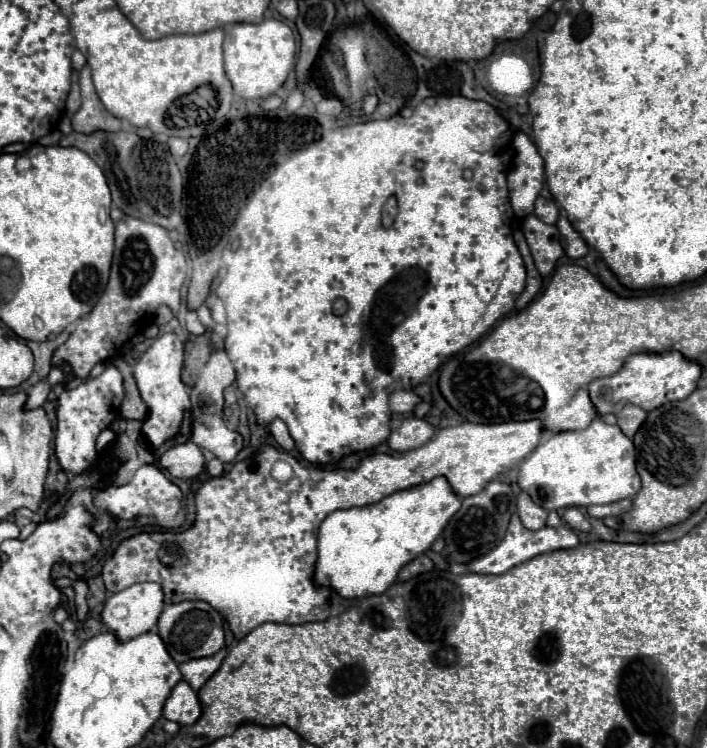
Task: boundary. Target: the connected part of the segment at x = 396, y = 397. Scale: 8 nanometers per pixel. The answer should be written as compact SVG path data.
M395 391L389 395L389 407L397 413L413 413L419 403L421 399L413 391Z

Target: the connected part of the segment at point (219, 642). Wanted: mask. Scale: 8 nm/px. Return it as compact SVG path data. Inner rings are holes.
M181 601L175 605L165 605L157 621L157 633L167 645L167 651L177 665L191 661L191 659L211 657L225 645L223 619L211 605L203 601Z

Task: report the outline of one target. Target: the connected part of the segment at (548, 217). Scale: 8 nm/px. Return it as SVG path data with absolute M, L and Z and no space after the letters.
M539 197L537 199L533 213L535 213L535 217L539 217L547 225L555 225L555 221L559 217L559 209L557 209L555 201L553 199L547 199L547 197Z

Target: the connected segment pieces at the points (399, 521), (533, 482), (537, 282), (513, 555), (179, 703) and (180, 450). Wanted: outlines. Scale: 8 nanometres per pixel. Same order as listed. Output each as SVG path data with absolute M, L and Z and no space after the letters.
M435 477L425 485L397 491L375 505L331 513L317 533L315 585L329 587L343 599L385 593L395 583L403 565L431 547L459 507L461 501L447 479Z
M603 419L591 421L583 431L551 435L521 463L519 487L547 511L635 497L641 489L641 479L636 471L637 452L633 445L632 439L617 425L607 425Z
M521 241L519 243L519 251L521 251L521 255L523 255L523 261L525 261L525 267L527 267L527 285L525 285L525 289L523 289L523 293L517 297L517 301L515 301L515 307L517 309L523 309L529 301L532 301L539 292L539 287L541 287L541 275L537 273L537 269L535 269L535 265L533 265L533 259L531 259L531 253L529 253L529 249L527 249L527 245L525 245L525 241Z
M515 515L509 521L509 527L507 527L507 533L505 533L503 541L491 553L485 553L483 557L477 557L475 561L467 563L467 569L471 573L505 573L505 571L513 569L515 565L521 565L521 563L533 559L535 555L541 555L541 553L547 553L547 551L557 551L557 549L571 549L571 547L577 547L577 545L579 545L579 539L577 539L575 531L567 525L543 527L539 531L529 531L521 525L519 517Z
M179 681L163 707L163 717L179 725L193 725L201 717L201 713L203 711L197 693L189 687L187 681Z
M187 441L183 445L177 445L177 447L167 449L159 457L159 465L171 477L177 477L177 479L193 479L193 477L197 477L203 471L205 459L203 459L201 449L195 443Z

